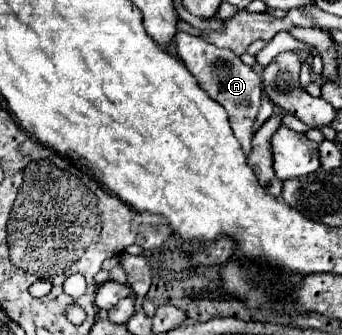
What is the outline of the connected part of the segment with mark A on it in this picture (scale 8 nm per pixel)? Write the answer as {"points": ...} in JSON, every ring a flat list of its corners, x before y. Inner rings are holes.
{"points":[[177,32,175,46,177,46,179,58,183,60,187,70,197,78,199,86,227,110,231,130,233,130,235,138,239,140,243,152,249,154,251,140,253,140,253,122,255,122,255,116,257,116,257,110,261,104,261,94,263,94,263,84,261,84,259,74,255,74,249,66,245,66,235,52,221,50,221,48,209,44,207,40,191,36,191,34]]}

